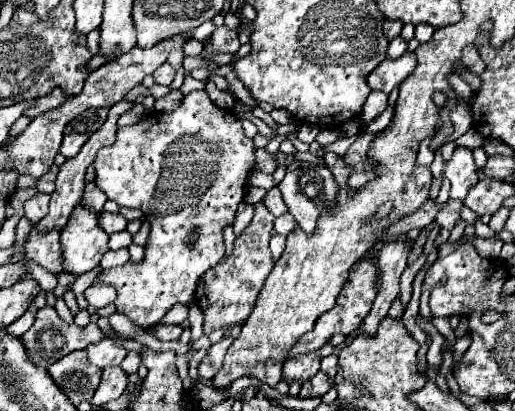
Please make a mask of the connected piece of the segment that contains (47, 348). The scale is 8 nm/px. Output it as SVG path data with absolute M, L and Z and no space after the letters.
M44 307L44 309L38 311L34 325L22 335L22 341L24 341L24 345L26 345L26 351L28 351L30 359L32 359L32 363L36 363L38 367L48 367L48 365L52 365L56 359L62 359L64 355L68 355L68 353L72 353L72 351L86 349L88 345L92 345L92 343L96 343L98 339L104 339L104 337L120 337L120 339L126 339L124 335L116 333L114 329L112 329L110 333L104 333L96 323L88 323L86 327L78 327L78 325L74 325L74 323L68 325L68 323L64 323L64 321L58 317L58 313L56 313L54 307Z

